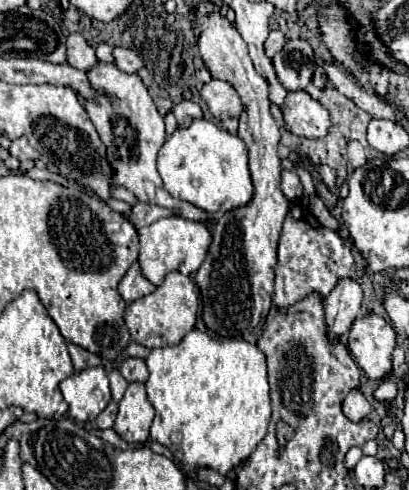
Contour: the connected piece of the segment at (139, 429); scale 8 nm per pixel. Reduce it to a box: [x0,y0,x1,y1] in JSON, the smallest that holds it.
[115,383,155,443]

